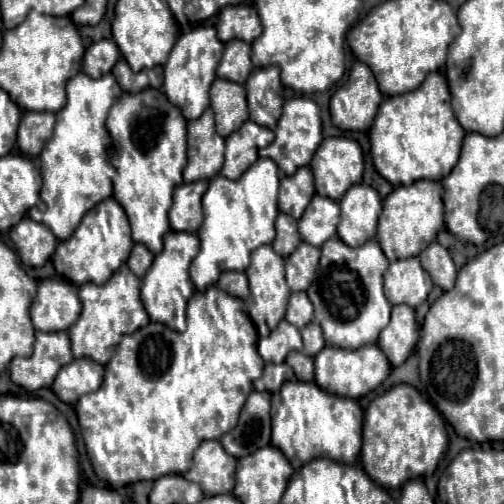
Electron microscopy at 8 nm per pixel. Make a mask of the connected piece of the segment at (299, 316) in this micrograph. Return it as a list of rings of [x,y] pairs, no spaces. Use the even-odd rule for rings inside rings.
[[[293,292],[289,298],[289,306],[287,306],[287,316],[285,316],[291,324],[295,324],[297,328],[307,326],[313,320],[313,304],[307,298],[305,292]]]

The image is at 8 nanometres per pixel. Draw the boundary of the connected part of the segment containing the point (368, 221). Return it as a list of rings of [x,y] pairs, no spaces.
[[[355,184],[347,190],[339,206],[341,222],[337,226],[337,234],[347,246],[357,248],[359,244],[375,238],[377,218],[381,212],[381,196],[375,188],[367,184]]]

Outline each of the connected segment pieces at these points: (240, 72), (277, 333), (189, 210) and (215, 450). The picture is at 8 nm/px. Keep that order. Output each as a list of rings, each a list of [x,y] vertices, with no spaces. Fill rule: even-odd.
[[[231,40],[225,44],[225,54],[217,68],[217,78],[225,78],[237,84],[245,84],[251,74],[251,44],[243,40]]]
[[[281,320],[279,326],[267,336],[259,340],[259,354],[265,362],[285,362],[287,354],[291,350],[301,350],[303,342],[301,342],[301,334],[295,326],[291,326],[287,320]]]
[[[205,180],[181,184],[175,188],[173,206],[169,212],[171,230],[175,232],[197,232],[199,230],[199,224],[203,222],[201,198],[205,190],[207,190]]]
[[[205,440],[195,450],[191,468],[183,474],[189,482],[201,486],[205,496],[217,496],[231,492],[235,486],[235,464],[237,460],[223,452],[219,440]]]

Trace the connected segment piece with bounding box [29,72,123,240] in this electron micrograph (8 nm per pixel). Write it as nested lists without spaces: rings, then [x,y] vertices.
[[[79,72],[67,82],[67,104],[57,112],[55,132],[39,156],[43,176],[41,198],[45,202],[45,210],[29,210],[29,218],[47,224],[47,228],[55,232],[57,240],[67,240],[67,236],[75,232],[87,208],[93,208],[99,200],[107,200],[107,196],[113,196],[115,168],[109,162],[109,148],[117,148],[117,144],[107,132],[105,120],[111,104],[115,104],[121,94],[123,90],[111,72],[97,80]]]

